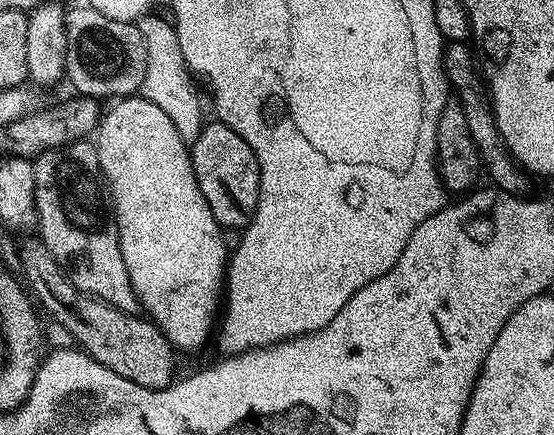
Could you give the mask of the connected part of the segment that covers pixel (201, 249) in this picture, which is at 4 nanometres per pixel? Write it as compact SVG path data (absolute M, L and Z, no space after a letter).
M142 94L117 99L113 104L116 105L100 117L94 143L100 169L107 181L112 211L116 214L118 242L122 262L126 262L126 274L130 274L130 286L134 286L141 309L164 333L173 349L200 348L211 332L213 335L222 308L229 245L224 245L220 223L214 218L206 198L202 198L198 178L194 178L189 145L185 144L182 134L174 130L170 117Z

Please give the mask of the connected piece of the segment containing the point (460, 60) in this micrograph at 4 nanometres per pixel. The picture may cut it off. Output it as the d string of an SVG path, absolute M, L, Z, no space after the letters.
M453 40L444 50L444 72L448 76L451 91L466 114L466 123L470 125L470 134L474 137L474 146L478 146L480 163L491 183L504 192L524 194L528 188L529 173L517 164L504 145L504 139L496 128L492 118L489 101L486 99L486 85L481 69L478 67L478 56L471 43Z

